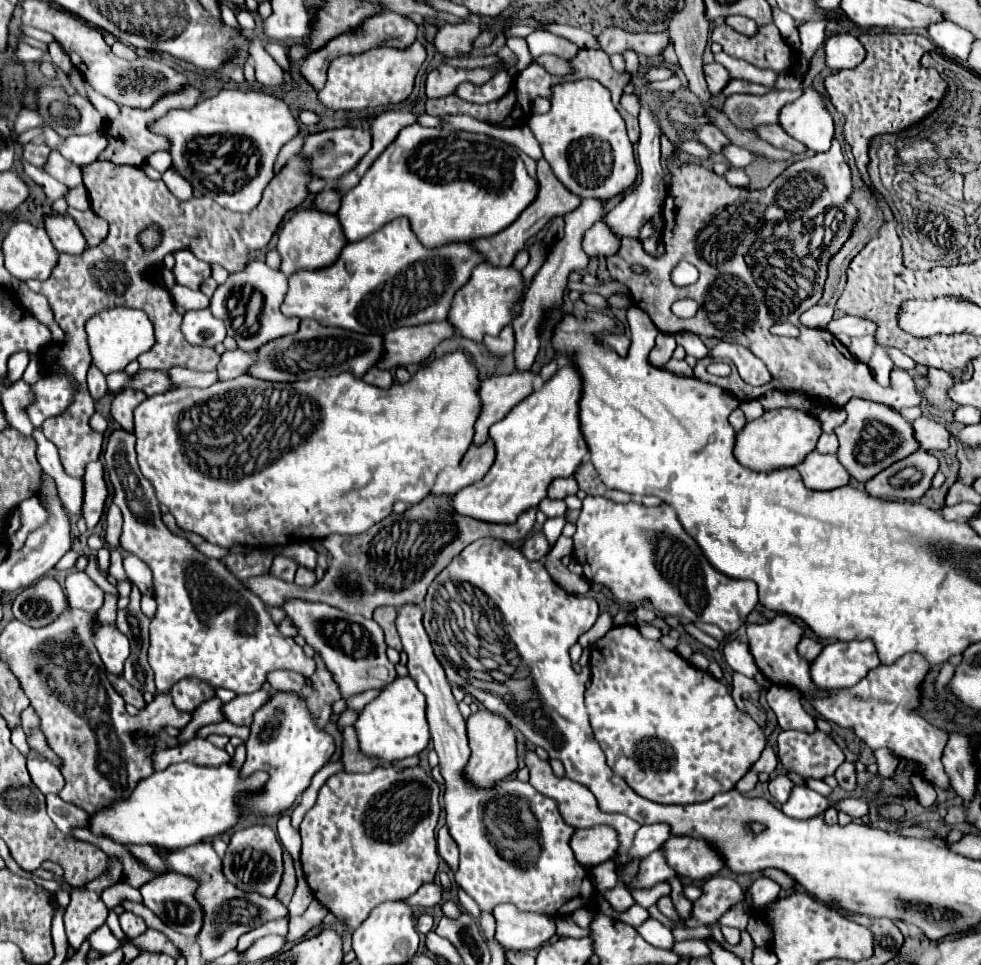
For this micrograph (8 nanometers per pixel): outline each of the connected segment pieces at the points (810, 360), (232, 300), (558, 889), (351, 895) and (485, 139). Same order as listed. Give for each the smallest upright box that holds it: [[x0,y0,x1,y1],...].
[[607,140,923,408],[211,262,299,352],[395,604,595,918],[301,768,439,930],[337,124,537,246]]

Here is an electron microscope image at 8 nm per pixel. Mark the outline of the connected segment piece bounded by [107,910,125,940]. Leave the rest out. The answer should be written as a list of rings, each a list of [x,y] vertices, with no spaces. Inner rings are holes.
[[[109,910],[107,926],[111,928],[111,932],[113,932],[119,940],[123,940],[123,938],[125,938],[125,934],[123,934],[123,930],[121,930],[121,926],[119,926],[119,914],[117,914],[117,910]]]

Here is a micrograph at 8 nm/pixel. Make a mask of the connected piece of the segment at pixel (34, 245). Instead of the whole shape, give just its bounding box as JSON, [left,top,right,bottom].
[1,222,59,280]

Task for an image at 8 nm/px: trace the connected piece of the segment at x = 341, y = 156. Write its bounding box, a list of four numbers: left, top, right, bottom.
[301,126,371,180]

